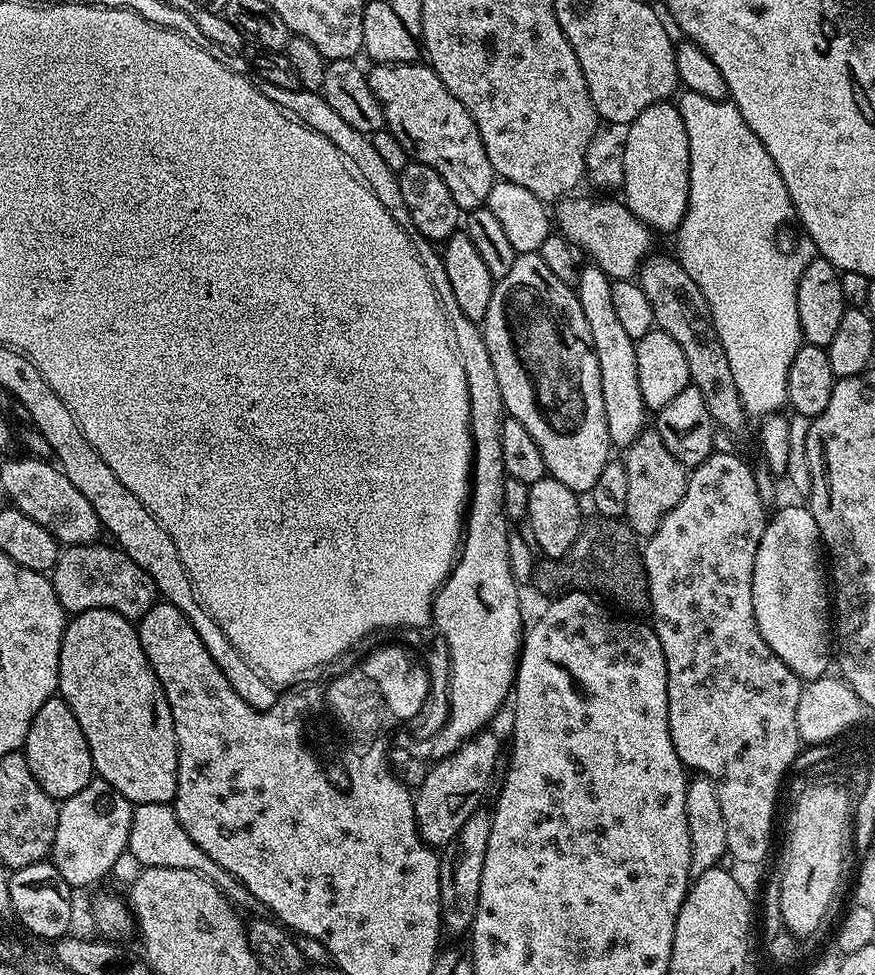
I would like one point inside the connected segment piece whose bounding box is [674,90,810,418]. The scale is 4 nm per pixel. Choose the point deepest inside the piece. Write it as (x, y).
(737, 202)

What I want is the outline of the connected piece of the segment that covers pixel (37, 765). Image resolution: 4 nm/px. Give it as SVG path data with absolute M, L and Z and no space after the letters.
M63 698L47 700L34 714L26 741L26 755L30 770L38 778L38 786L52 793L52 799L63 802L71 793L82 790L94 778L92 752L84 742L82 726L74 718L70 706Z

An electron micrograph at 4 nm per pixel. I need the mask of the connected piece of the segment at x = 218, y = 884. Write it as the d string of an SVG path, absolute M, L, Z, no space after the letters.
M137 804L132 809L132 825L130 826L130 838L128 839L128 852L134 854L141 863L143 869L166 866L178 870L194 870L202 874L227 900L231 900L237 909L244 908L259 909L261 904L250 890L238 878L234 878L218 862L214 862L200 849L182 830L182 822L178 822L176 810L172 804Z

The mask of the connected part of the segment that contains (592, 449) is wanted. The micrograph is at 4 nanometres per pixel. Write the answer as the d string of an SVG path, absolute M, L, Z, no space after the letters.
M525 252L517 255L514 266L510 266L510 274L506 274L506 278L495 281L490 306L486 310L486 318L482 322L482 331L486 350L490 350L490 362L494 362L494 374L498 374L498 390L502 390L505 413L518 422L522 422L522 426L526 426L526 430L530 430L530 438L534 438L534 442L538 442L538 450L542 450L542 458L546 462L548 475L558 482L562 482L562 486L566 486L571 492L591 493L594 482L598 482L598 474L602 474L602 470L608 465L610 441L606 430L606 410L602 406L602 382L598 370L598 358L596 351L592 349L590 326L586 326L586 314L582 314L582 306L576 297L575 287L562 282L562 278L558 278L558 274L554 274L554 270L550 270L550 266L546 266L546 262L542 262L542 258L537 253Z

